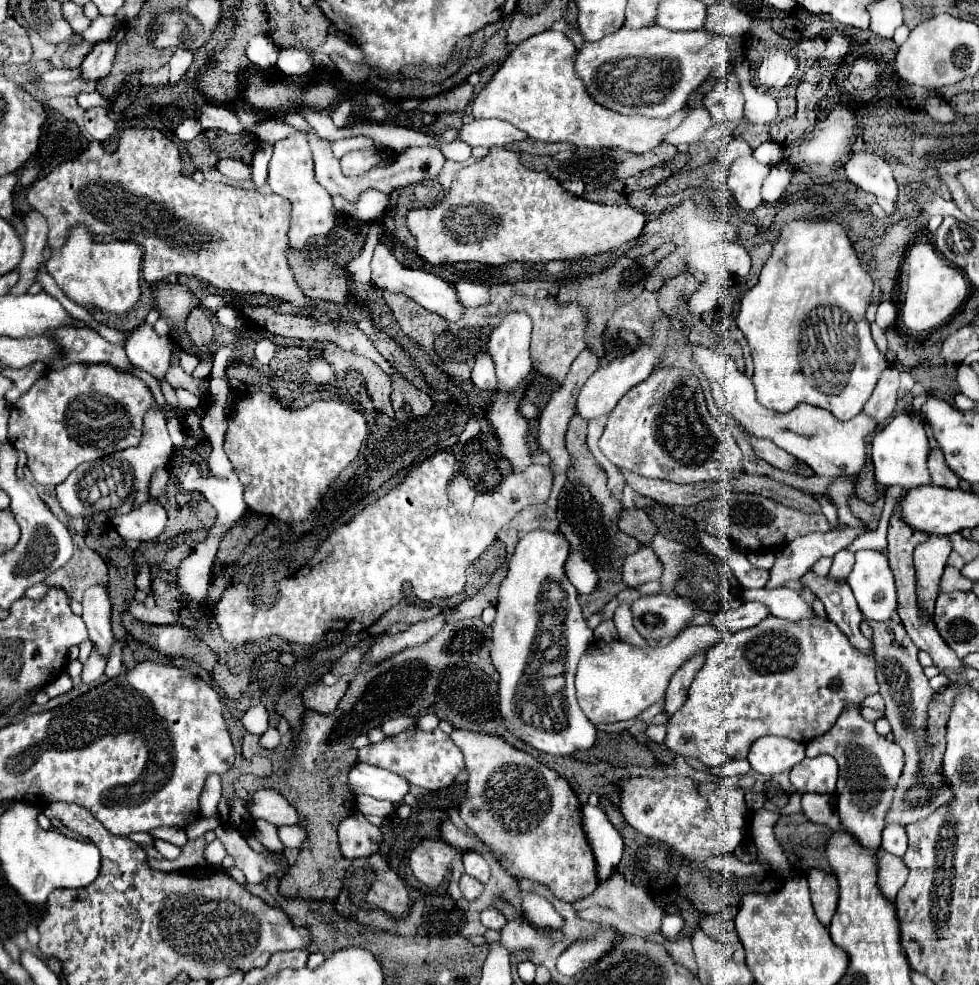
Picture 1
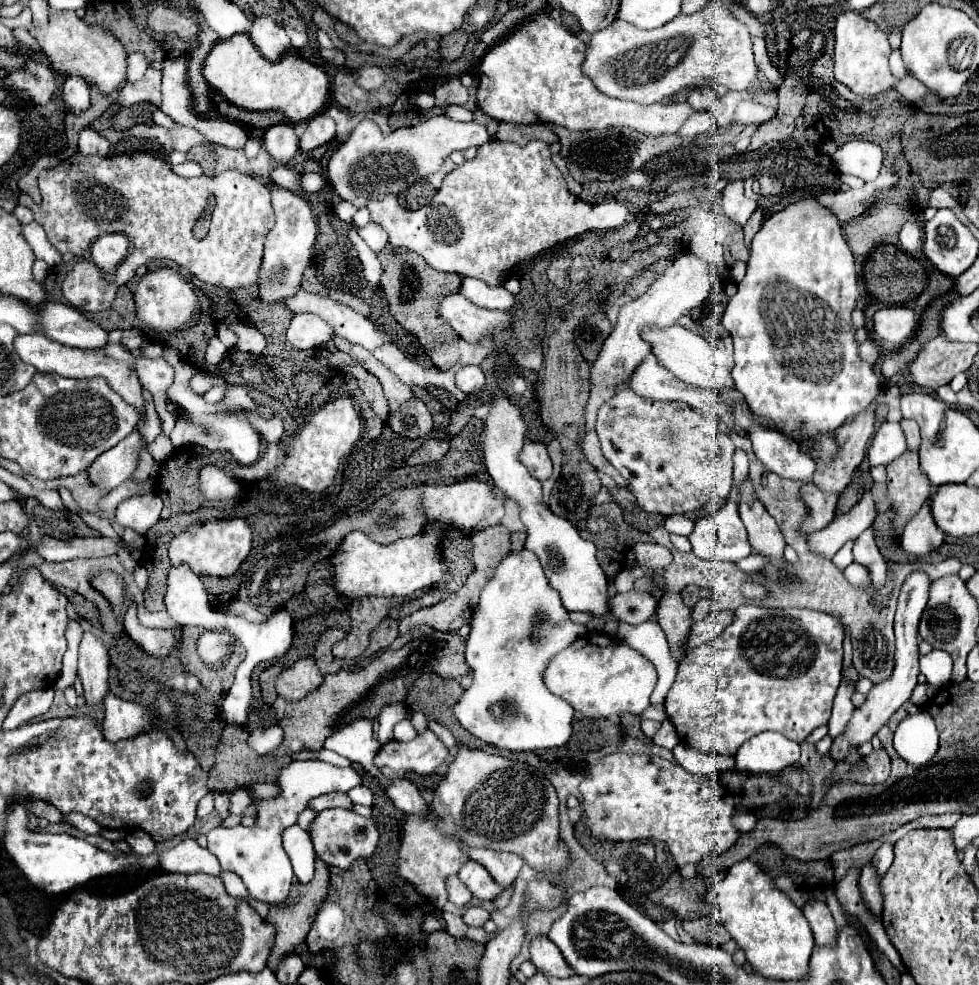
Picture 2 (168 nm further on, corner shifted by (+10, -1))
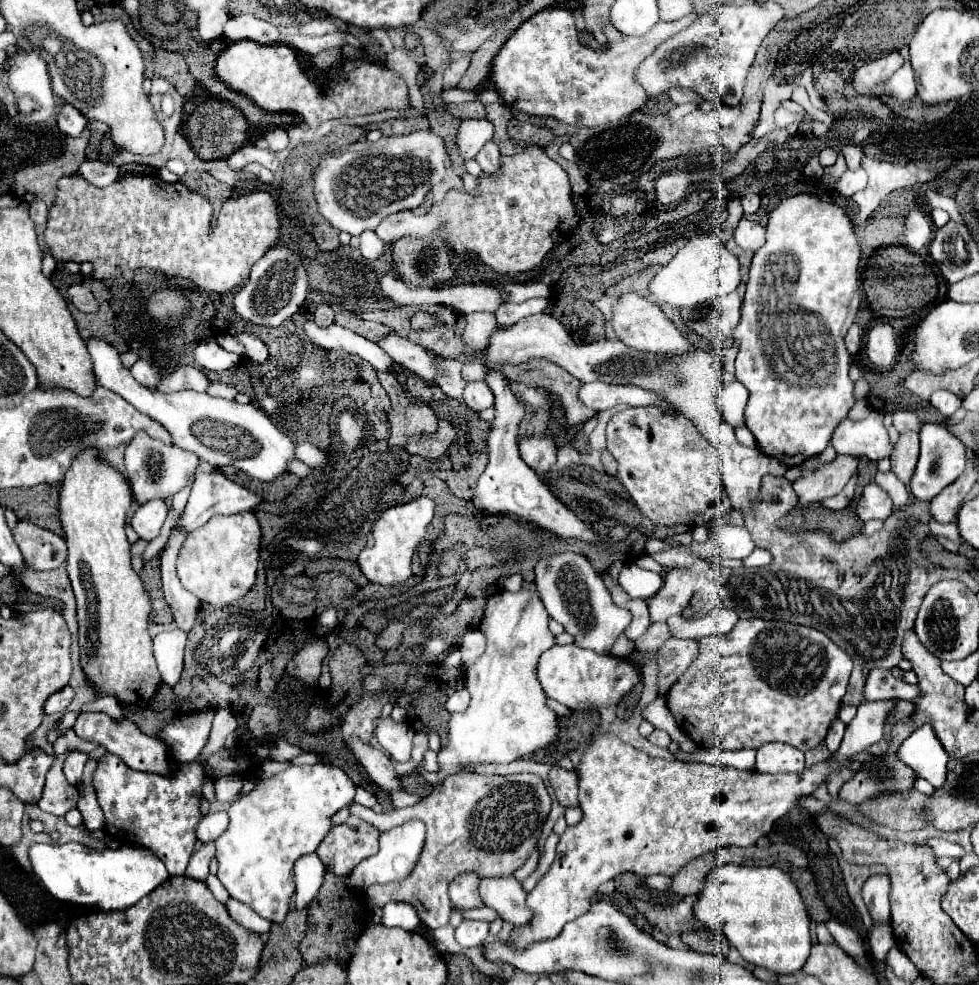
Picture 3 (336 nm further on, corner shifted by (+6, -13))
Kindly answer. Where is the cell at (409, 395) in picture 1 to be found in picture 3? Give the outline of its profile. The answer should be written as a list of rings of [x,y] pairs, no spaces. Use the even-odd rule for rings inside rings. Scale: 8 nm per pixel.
[[[440,420],[436,434],[410,438],[406,450],[410,454],[418,454],[418,456],[434,460],[434,458],[440,458],[440,456],[448,454],[448,448],[456,442],[456,438],[458,438],[458,434],[456,434],[454,426],[448,424],[446,420]]]

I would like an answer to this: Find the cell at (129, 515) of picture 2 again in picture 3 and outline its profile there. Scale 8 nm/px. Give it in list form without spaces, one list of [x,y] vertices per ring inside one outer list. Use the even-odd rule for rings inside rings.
[[[150,500],[134,512],[130,524],[142,540],[154,540],[162,530],[166,514],[168,514],[168,510],[162,500]]]

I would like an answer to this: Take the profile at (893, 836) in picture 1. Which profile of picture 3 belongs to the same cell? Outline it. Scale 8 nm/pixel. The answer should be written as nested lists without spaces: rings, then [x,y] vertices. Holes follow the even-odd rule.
[[[872,876],[866,880],[862,888],[864,902],[872,914],[872,920],[880,926],[890,926],[890,906],[888,906],[888,894],[890,894],[890,878],[888,876]]]

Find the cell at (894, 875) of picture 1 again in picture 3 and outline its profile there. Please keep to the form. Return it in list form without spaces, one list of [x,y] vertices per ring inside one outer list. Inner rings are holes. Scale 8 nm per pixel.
[[[874,926],[870,932],[870,948],[876,960],[886,960],[886,954],[890,952],[890,948],[894,946],[894,936],[892,930],[882,928],[882,926]]]

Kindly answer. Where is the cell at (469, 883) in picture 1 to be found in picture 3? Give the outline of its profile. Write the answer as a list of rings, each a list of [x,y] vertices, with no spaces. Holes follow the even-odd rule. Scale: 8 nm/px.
[[[474,872],[456,876],[450,882],[450,888],[448,888],[452,904],[458,906],[458,908],[480,908],[480,906],[484,906],[482,898],[478,894],[478,882],[480,880],[482,878],[478,874],[474,874]]]

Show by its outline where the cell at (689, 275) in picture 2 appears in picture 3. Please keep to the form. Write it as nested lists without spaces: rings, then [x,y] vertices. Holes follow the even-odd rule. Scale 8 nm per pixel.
[[[716,234],[694,236],[678,250],[670,264],[666,264],[650,284],[648,300],[654,304],[670,304],[674,308],[690,308],[708,302],[710,298],[730,294],[742,282],[738,258],[726,248]]]

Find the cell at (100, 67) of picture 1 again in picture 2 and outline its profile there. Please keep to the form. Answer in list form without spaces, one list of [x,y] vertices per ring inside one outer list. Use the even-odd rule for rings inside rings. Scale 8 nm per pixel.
[[[68,76],[64,82],[64,102],[68,110],[74,110],[76,114],[86,110],[90,106],[90,84],[78,76]]]

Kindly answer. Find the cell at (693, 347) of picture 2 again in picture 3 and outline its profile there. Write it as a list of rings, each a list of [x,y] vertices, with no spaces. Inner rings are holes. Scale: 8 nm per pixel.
[[[626,292],[616,298],[616,302],[612,306],[612,328],[626,346],[632,346],[636,350],[662,354],[662,356],[676,356],[676,354],[684,354],[686,350],[692,348],[692,344],[666,318],[666,314],[636,292]]]

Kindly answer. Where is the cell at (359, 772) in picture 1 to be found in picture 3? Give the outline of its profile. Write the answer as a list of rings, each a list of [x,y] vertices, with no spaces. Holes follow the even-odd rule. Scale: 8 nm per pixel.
[[[314,764],[290,766],[268,780],[260,780],[252,792],[234,800],[228,808],[228,830],[216,840],[218,878],[228,890],[230,898],[248,904],[270,922],[284,922],[290,910],[290,898],[294,894],[294,862],[306,854],[316,852],[324,840],[324,822],[332,822],[332,816],[352,802],[354,790],[354,782],[342,768],[332,764]]]

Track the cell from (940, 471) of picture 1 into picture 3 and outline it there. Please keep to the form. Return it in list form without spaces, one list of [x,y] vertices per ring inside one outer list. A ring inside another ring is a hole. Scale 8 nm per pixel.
[[[894,412],[894,428],[898,432],[906,432],[906,430],[916,430],[920,432],[920,418],[914,414],[914,412]]]

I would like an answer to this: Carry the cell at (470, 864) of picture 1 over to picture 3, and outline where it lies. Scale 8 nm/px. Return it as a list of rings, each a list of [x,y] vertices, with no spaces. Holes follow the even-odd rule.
[[[508,876],[508,878],[482,878],[480,882],[480,896],[486,906],[498,912],[498,916],[516,926],[528,926],[532,912],[526,906],[526,892],[522,884]]]

